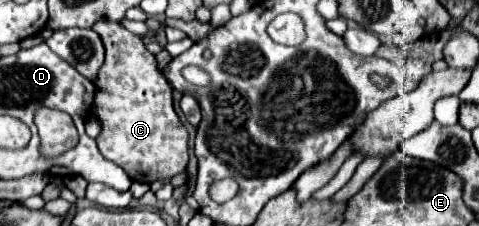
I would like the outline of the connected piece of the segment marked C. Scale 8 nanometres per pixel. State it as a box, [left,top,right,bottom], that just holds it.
[93,20,189,182]

